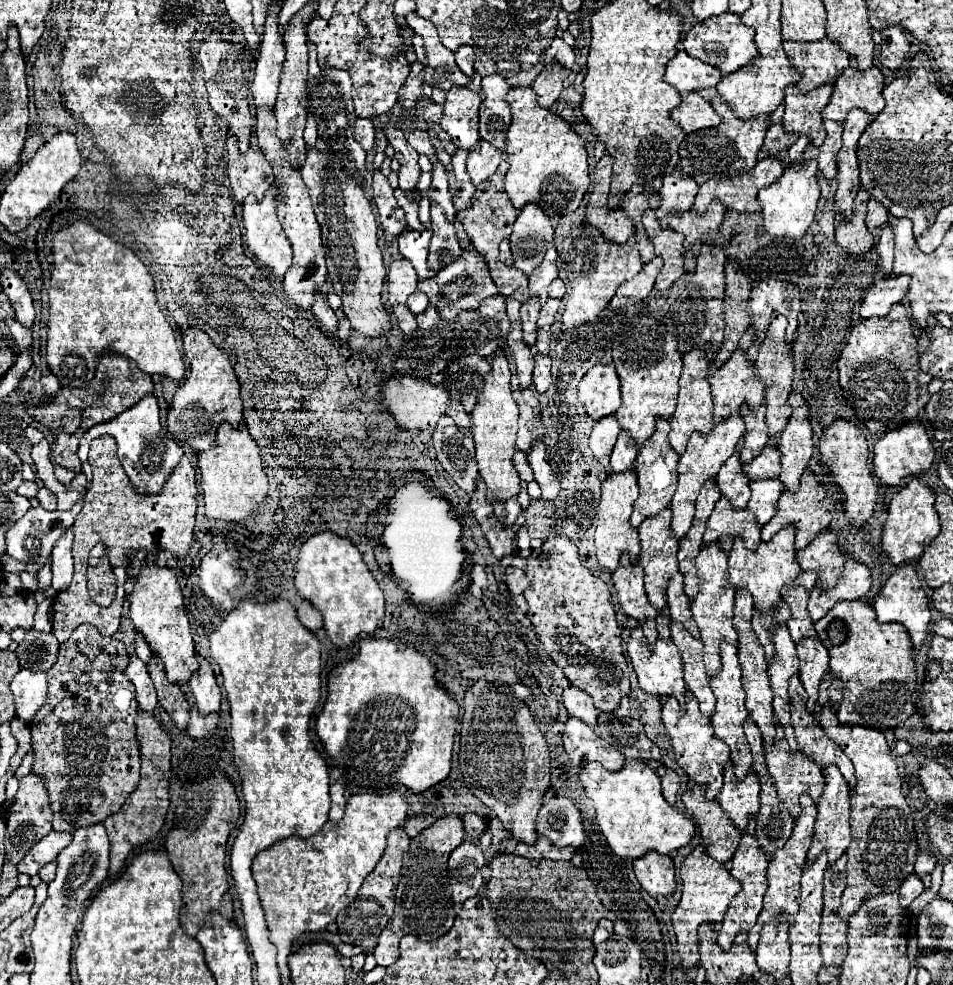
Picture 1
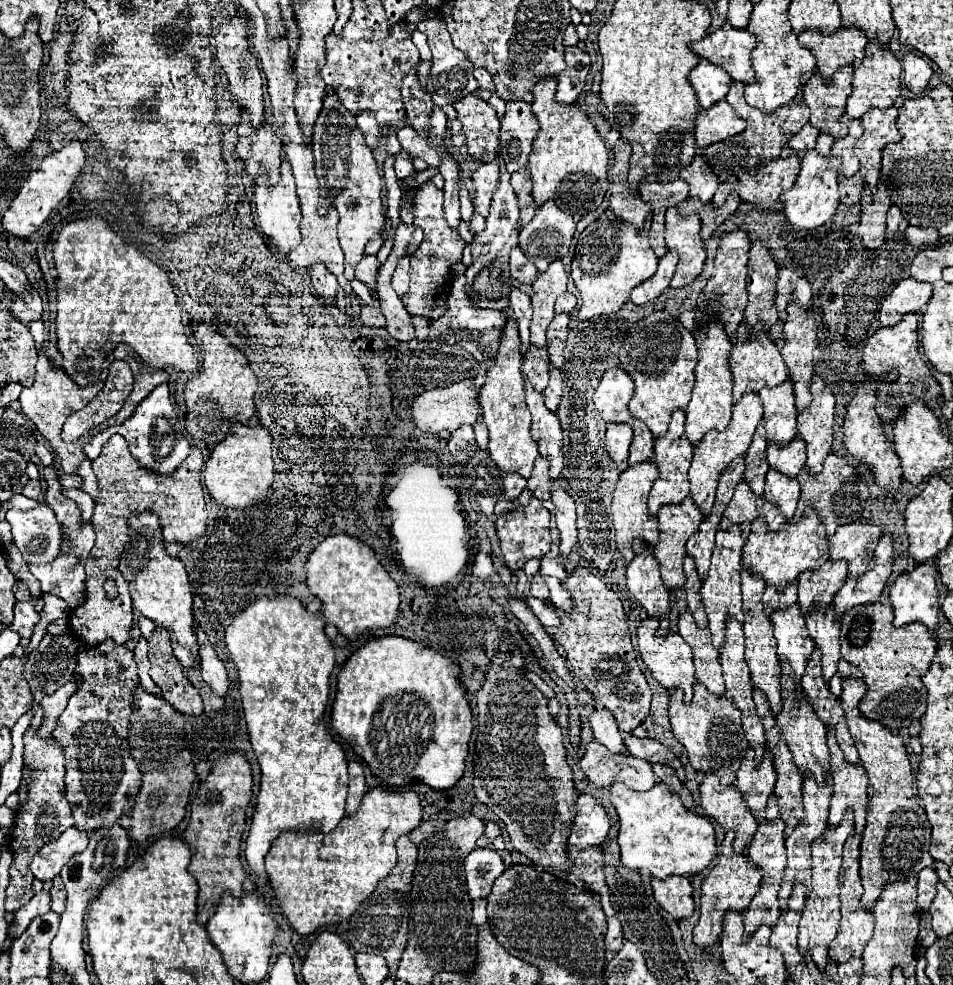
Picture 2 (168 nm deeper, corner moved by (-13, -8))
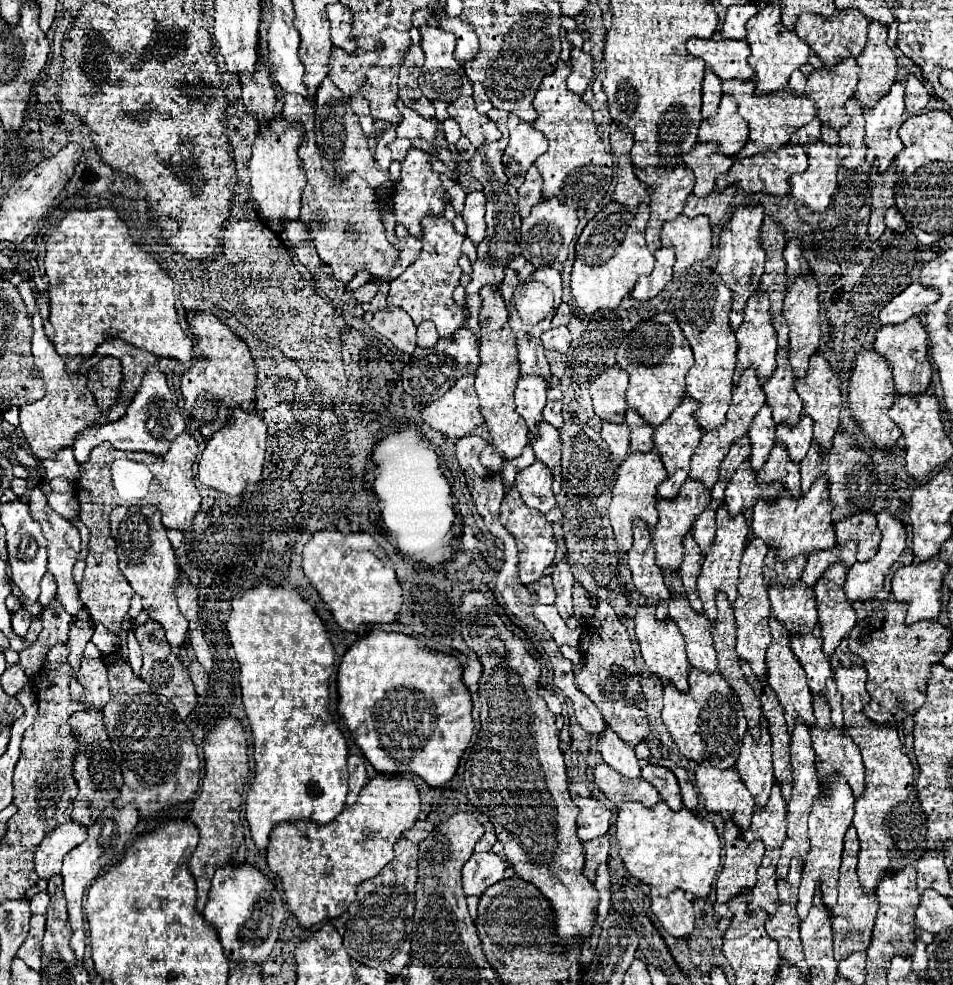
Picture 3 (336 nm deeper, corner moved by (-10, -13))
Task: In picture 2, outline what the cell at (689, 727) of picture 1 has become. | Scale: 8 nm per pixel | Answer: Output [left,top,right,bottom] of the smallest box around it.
[669,684,747,786]

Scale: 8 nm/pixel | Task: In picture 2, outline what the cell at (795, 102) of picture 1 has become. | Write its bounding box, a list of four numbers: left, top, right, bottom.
[803,66,851,138]

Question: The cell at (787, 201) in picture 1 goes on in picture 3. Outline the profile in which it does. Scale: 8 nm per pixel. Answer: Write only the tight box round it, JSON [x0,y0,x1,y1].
[792,141,840,213]

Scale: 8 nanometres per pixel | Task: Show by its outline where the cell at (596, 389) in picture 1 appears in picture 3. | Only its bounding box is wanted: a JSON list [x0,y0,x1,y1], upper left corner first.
[588,365,628,423]

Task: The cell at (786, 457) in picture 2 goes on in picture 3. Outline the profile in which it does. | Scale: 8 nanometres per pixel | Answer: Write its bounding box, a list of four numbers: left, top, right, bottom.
[776,413,812,463]

